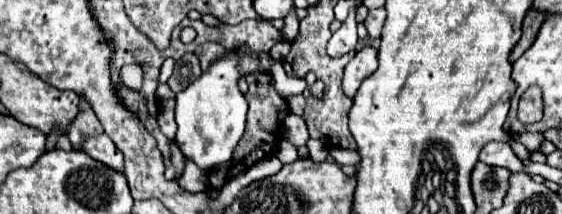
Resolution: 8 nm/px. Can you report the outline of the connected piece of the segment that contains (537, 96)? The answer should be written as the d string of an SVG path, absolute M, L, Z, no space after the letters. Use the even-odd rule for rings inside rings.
M538 86L529 87L519 101L518 119L524 124L538 122L543 117L543 99Z

